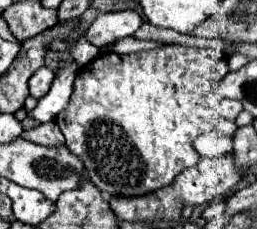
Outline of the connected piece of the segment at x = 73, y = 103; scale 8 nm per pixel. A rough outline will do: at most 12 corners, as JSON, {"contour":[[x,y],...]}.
{"contour":[[103,53],[55,117],[109,197],[197,165],[227,55]]}

